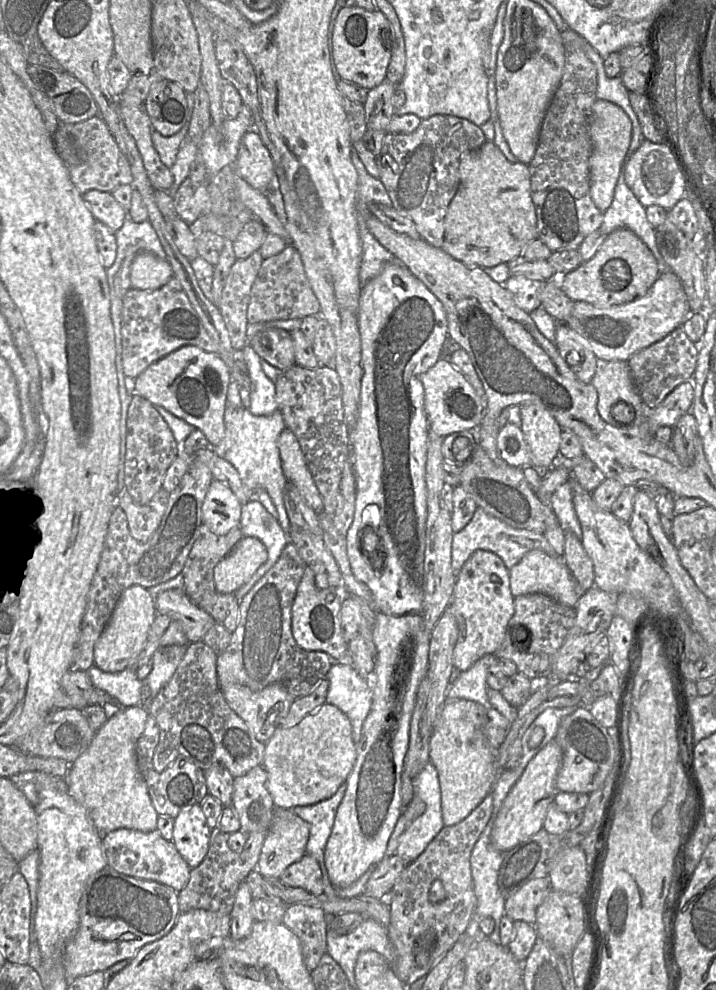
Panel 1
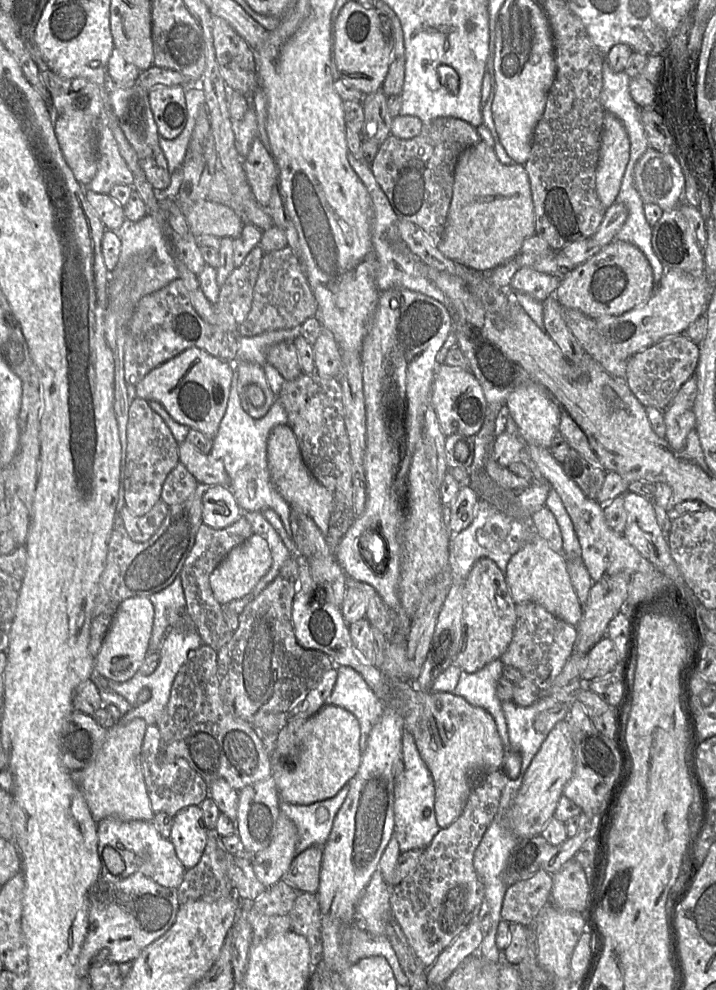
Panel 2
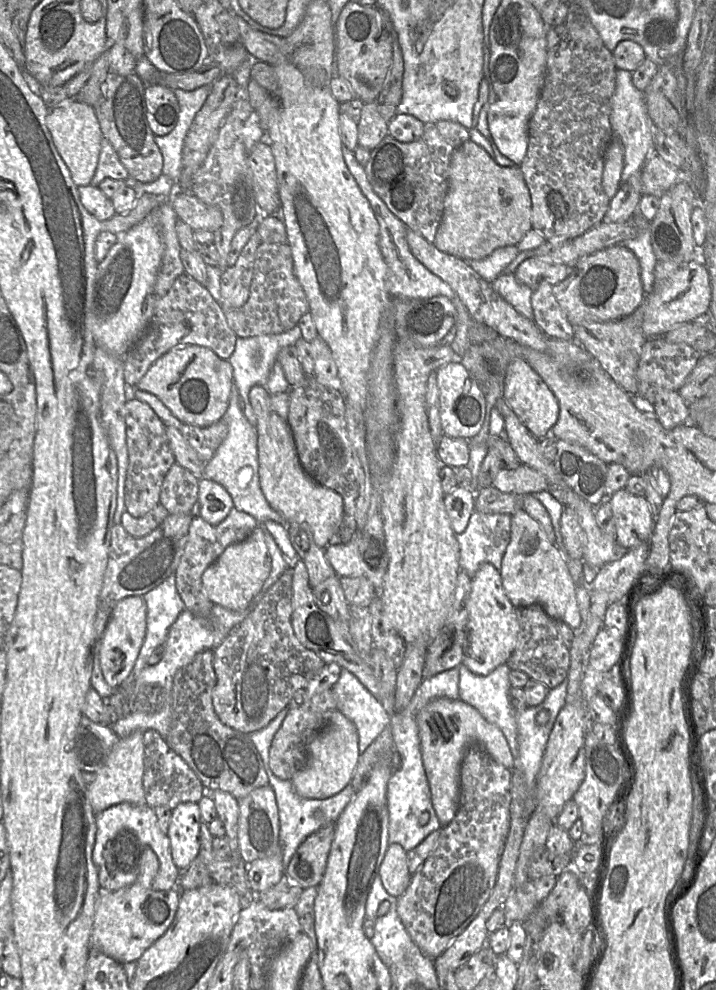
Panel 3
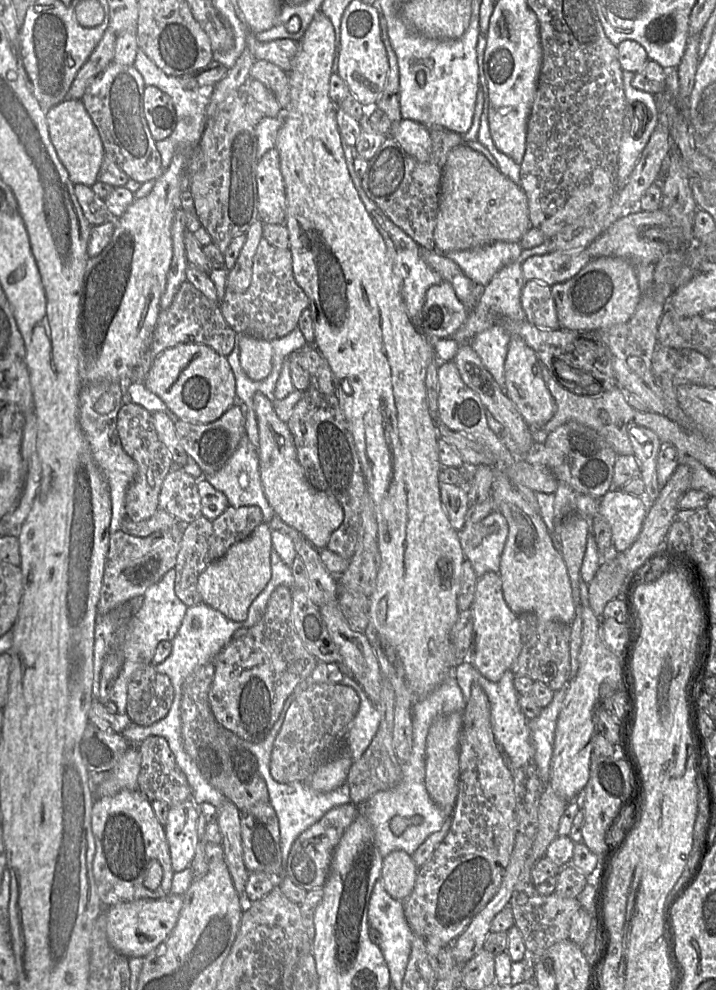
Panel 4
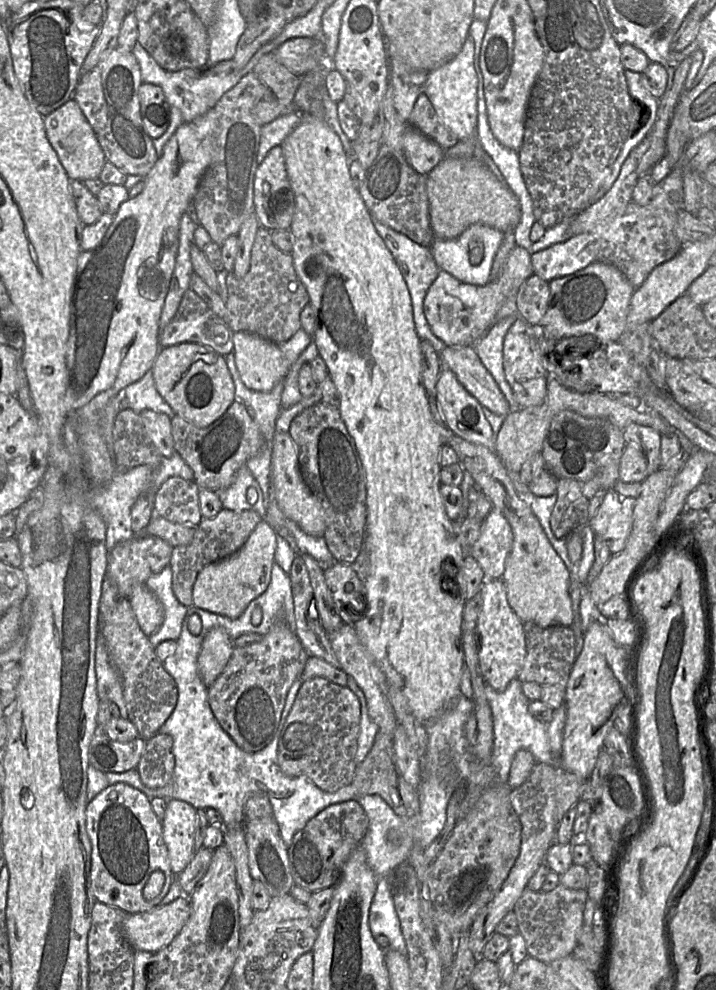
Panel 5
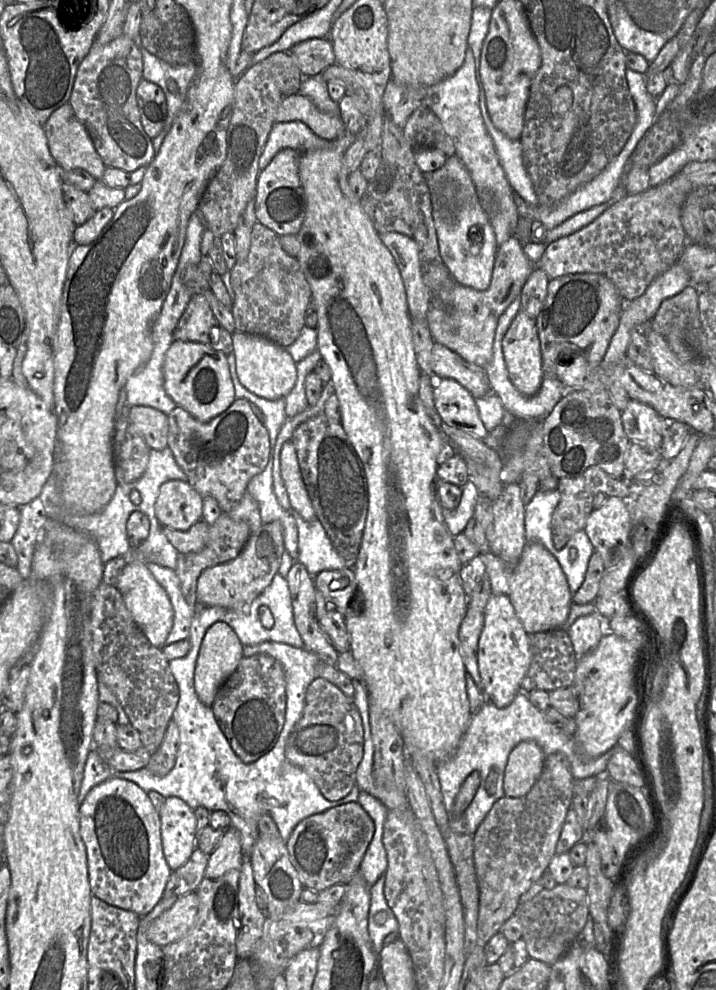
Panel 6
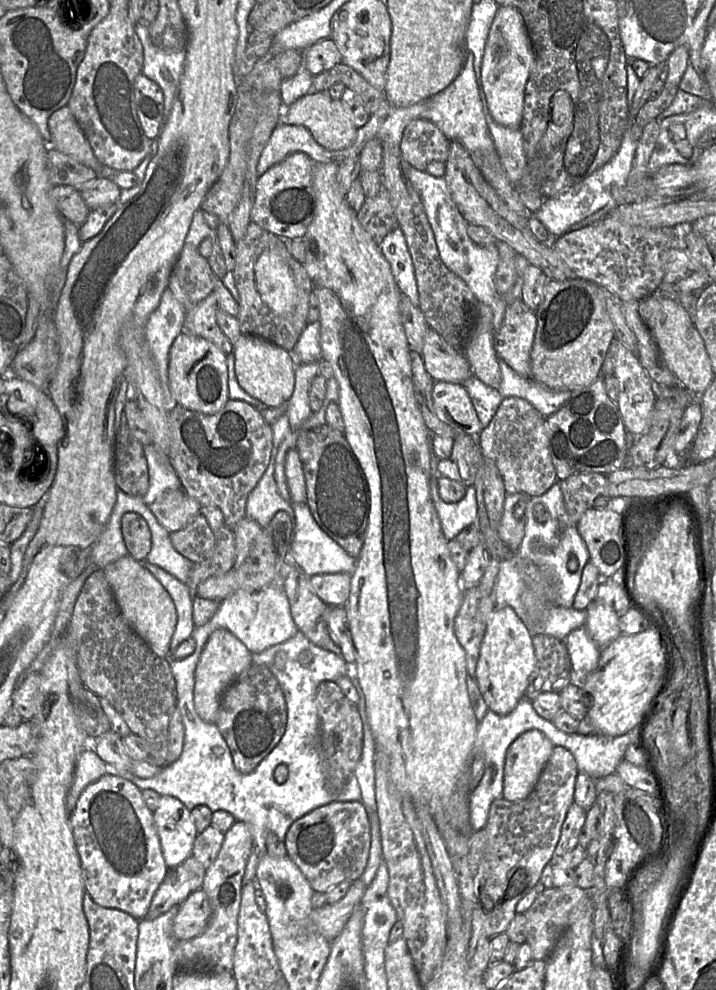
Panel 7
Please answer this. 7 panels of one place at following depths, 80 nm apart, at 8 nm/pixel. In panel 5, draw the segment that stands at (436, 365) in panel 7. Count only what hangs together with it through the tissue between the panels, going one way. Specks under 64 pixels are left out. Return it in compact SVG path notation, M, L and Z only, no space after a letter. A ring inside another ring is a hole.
M473 346L446 347L439 353L439 358L442 368L453 371L482 407L504 418L511 412L505 396Z

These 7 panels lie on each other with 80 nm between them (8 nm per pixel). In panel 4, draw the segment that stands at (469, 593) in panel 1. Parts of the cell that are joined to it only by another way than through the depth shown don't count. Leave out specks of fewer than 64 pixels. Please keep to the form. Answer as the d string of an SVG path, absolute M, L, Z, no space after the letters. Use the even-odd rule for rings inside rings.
M487 572L478 578L470 609L474 626L468 660L485 678L498 682L504 672L515 665L522 649L518 615L509 608L504 599L499 573Z

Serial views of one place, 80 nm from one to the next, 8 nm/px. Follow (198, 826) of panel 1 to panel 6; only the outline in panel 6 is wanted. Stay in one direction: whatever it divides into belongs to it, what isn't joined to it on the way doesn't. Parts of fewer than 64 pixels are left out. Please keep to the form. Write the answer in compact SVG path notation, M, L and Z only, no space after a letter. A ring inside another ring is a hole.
M167 797L158 812L165 860L172 871L180 868L196 848L194 810L178 797Z

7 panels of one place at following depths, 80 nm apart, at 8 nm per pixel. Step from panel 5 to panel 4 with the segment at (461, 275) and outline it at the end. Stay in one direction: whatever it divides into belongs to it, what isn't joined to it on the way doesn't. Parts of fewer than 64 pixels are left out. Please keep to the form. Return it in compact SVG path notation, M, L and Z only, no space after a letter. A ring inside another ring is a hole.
M498 241L482 247L445 254L474 283L485 286L503 267L516 262L522 249L517 242Z

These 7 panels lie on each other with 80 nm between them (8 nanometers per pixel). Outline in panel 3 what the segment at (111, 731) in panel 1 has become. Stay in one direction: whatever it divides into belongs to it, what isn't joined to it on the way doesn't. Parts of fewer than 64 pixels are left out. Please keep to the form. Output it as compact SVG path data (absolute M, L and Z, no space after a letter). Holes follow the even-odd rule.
M135 731L120 738L113 746L105 765L96 773L93 783L87 785L87 798L95 814L123 802L137 806L146 805L143 788L144 732Z

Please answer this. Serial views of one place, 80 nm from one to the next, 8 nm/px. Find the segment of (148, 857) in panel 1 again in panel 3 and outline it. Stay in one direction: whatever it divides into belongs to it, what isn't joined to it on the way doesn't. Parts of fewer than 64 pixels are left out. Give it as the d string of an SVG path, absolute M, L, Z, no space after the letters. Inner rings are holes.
M123 802L95 815L96 839L92 853L102 891L118 891L132 885L138 878L143 851L150 848L157 855L159 870L152 881L156 891L167 891L178 886L180 870L173 862L170 840L158 823L154 809Z

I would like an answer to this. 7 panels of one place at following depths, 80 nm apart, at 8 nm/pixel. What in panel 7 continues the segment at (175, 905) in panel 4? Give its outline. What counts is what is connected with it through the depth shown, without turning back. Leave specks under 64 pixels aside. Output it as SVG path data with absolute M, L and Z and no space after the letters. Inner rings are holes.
M204 890L194 891L179 906L172 926L173 937L179 941L200 935L208 925L211 912Z

